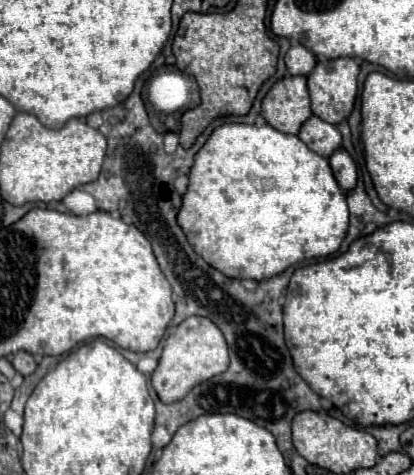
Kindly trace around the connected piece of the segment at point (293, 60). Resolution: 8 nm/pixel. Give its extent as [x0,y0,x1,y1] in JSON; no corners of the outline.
[286,44,316,76]

